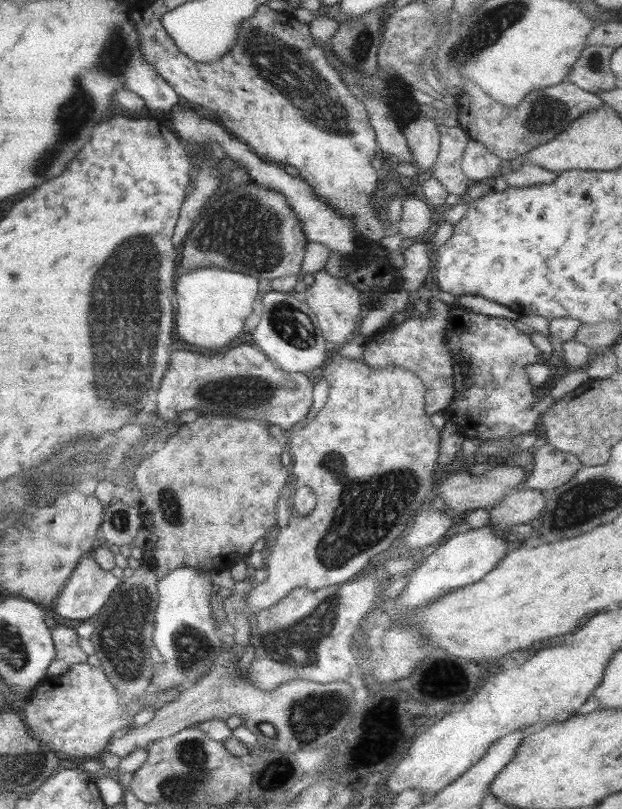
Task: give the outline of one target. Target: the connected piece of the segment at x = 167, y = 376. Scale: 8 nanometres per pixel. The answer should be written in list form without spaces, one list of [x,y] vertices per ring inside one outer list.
[[[242,340],[238,346],[232,346],[220,354],[198,354],[188,350],[176,350],[170,354],[168,369],[162,377],[157,390],[158,410],[156,418],[176,420],[176,416],[184,410],[198,410],[202,414],[218,414],[218,416],[238,416],[244,406],[250,406],[252,418],[276,424],[280,428],[290,430],[299,420],[302,420],[313,404],[313,383],[308,374],[285,372],[270,361],[250,340]]]

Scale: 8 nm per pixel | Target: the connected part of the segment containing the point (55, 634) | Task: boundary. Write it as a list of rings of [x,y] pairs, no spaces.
[[[52,626],[50,632],[55,646],[56,656],[47,668],[48,676],[63,675],[69,666],[78,663],[86,663],[88,655],[80,649],[78,645],[78,635],[76,630],[66,628],[66,626]]]

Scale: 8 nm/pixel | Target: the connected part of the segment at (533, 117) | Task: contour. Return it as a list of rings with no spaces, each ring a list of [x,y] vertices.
[[[570,81],[545,87],[541,93],[532,91],[518,106],[513,107],[502,106],[474,83],[468,83],[465,91],[456,99],[459,127],[469,134],[470,139],[481,142],[492,154],[512,162],[518,162],[538,145],[546,144],[565,131],[582,113],[605,104],[598,95]]]

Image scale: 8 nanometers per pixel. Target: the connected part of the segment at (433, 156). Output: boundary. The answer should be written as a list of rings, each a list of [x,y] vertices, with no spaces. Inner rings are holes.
[[[419,113],[411,124],[403,126],[402,132],[413,156],[412,162],[424,171],[424,176],[432,176],[436,159],[439,158],[440,131],[432,119]]]

